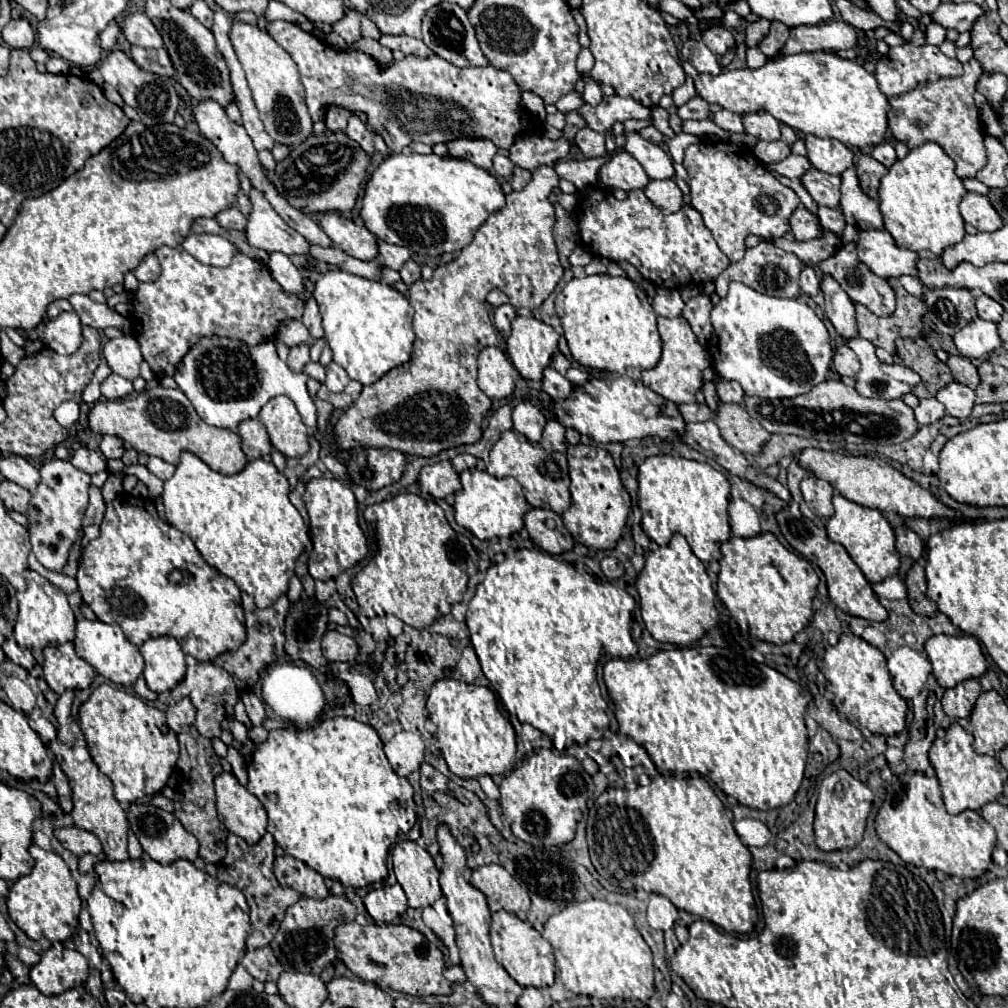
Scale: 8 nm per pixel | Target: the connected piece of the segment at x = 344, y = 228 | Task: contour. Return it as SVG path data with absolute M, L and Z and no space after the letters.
M324 213L320 217L320 227L334 245L344 249L348 255L360 261L372 261L378 257L378 241L364 225L356 225L340 213Z

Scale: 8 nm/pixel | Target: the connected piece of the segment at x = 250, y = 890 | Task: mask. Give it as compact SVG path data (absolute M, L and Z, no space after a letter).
M230 833L226 837L228 853L218 863L218 881L238 887L246 895L246 901L250 905L250 919L252 919L252 929L254 929L246 941L246 947L250 951L254 951L258 947L266 947L274 939L274 935L284 919L284 911L300 899L300 895L296 895L294 889L280 887L280 883L276 883L276 877L272 875L274 845L276 843L274 843L272 835L264 835L262 841L258 841L256 845L248 845L242 837Z

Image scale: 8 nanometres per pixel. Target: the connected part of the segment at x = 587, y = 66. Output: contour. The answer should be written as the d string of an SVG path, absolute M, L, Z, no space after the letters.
M582 49L580 55L578 55L578 71L580 71L582 75L588 75L590 69L592 69L592 65L594 65L592 53L590 53L588 49Z

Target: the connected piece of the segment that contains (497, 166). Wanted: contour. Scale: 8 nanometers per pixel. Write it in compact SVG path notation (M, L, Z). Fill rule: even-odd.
M496 155L496 157L494 157L494 171L496 171L498 175L510 177L510 175L512 175L512 169L514 169L514 165L512 165L512 161L510 161L508 157L504 157L504 155Z

